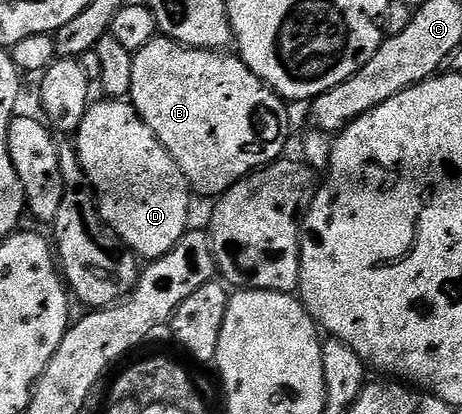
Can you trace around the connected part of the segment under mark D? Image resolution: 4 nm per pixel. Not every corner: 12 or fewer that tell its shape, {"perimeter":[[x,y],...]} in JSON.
{"perimeter":[[93,101],[74,145],[105,226],[144,260],[194,194],[131,101]]}

